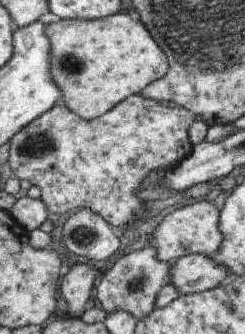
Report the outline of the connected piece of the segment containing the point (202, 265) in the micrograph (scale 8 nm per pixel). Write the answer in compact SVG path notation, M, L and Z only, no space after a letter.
M199 254L178 257L168 262L168 267L170 278L167 284L173 285L179 296L201 293L228 280L224 266Z

